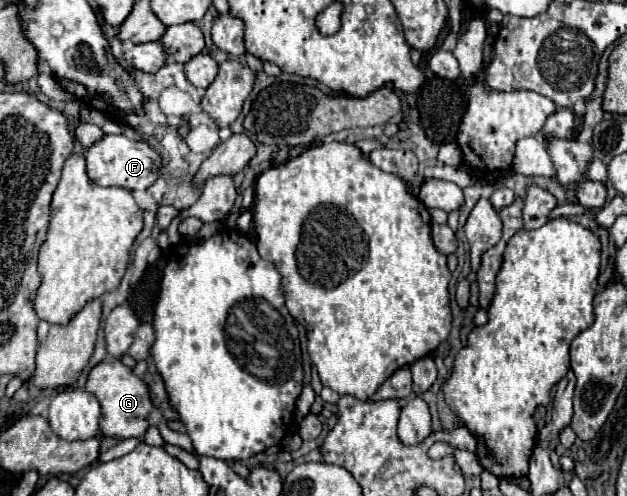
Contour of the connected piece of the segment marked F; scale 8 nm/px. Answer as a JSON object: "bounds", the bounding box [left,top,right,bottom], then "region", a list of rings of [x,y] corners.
{"bounds":[87,135,161,191],"region":[[[105,135],[99,143],[95,143],[95,147],[89,147],[87,153],[87,175],[93,183],[97,185],[115,185],[115,187],[123,187],[129,191],[135,189],[149,189],[159,173],[161,173],[161,155],[143,139],[135,141],[129,139],[125,135]]]}

